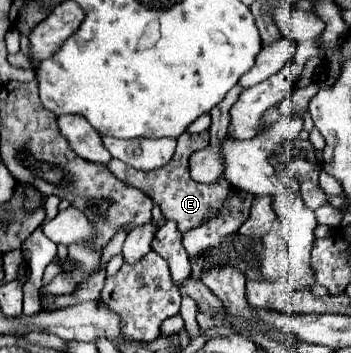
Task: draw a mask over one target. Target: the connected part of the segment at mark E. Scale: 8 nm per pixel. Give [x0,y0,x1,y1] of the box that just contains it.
[107,132,237,234]

